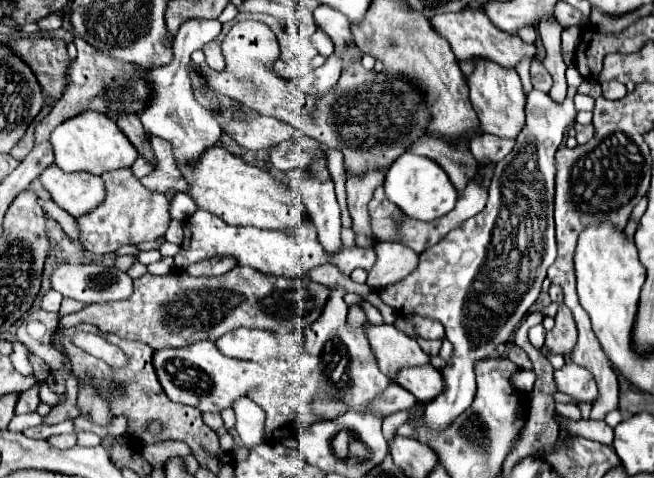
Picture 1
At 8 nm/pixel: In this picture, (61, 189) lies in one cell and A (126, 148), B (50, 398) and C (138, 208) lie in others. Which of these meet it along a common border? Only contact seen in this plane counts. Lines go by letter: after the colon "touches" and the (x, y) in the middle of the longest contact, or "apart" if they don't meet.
A: touches (75, 171)
B: apart
C: touches (99, 202)

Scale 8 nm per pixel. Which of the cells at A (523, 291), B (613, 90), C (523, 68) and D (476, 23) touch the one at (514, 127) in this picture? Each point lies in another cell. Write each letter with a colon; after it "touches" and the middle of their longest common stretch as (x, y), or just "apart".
A: touches (524, 115)
B: apart
C: touches (520, 79)
D: touches (493, 61)

